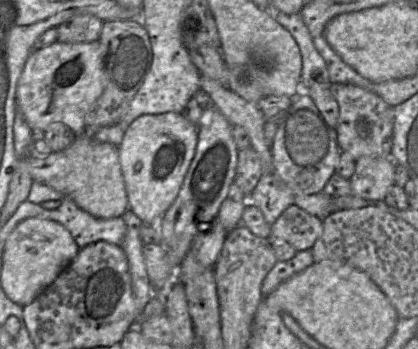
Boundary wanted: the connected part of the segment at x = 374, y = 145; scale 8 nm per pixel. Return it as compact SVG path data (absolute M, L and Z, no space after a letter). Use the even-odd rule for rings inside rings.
M334 83L328 86L339 107L339 121L335 131L341 151L348 153L354 161L363 156L390 156L394 127L393 107L377 94L355 85Z

